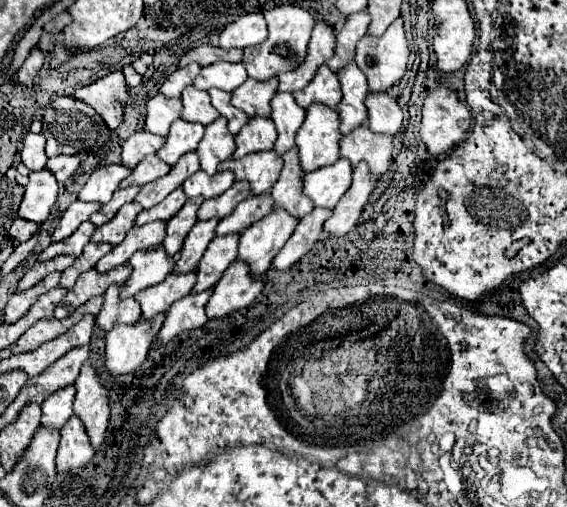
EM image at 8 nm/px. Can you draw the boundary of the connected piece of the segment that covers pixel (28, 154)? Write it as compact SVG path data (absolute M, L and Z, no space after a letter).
M27 133L25 135L21 161L31 171L41 171L45 167L47 155L45 155L45 137L43 137L43 133Z

